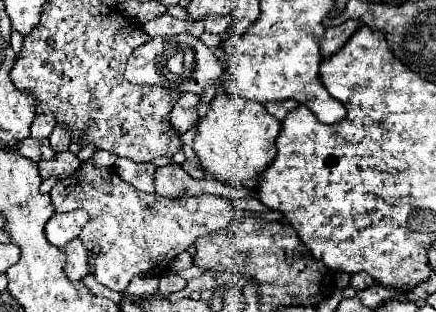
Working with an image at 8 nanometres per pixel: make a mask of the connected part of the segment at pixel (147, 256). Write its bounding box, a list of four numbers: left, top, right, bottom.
[50,161,234,293]

